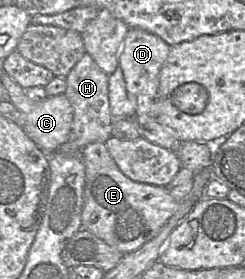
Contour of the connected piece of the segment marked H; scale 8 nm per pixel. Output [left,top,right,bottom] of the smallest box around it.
[64,52,113,149]

